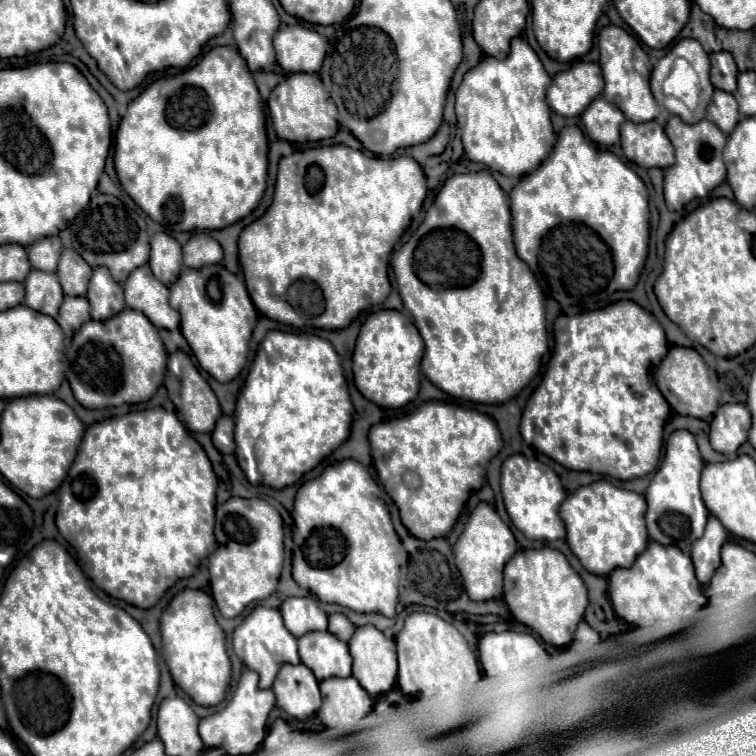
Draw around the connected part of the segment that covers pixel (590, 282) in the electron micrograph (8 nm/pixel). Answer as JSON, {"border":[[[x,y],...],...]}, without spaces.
{"border":[[[564,130],[564,134],[560,136],[550,160],[546,160],[544,164],[540,164],[534,172],[526,174],[510,192],[510,210],[512,210],[512,232],[514,232],[514,244],[516,244],[516,254],[520,256],[520,260],[524,260],[530,270],[534,272],[540,288],[552,296],[554,300],[558,300],[562,304],[564,310],[576,310],[576,312],[584,312],[584,310],[598,310],[602,306],[606,306],[606,300],[616,292],[616,290],[632,290],[638,282],[638,276],[642,272],[646,254],[648,254],[648,192],[644,182],[638,178],[638,174],[628,168],[616,154],[608,152],[608,150],[598,150],[598,148],[590,148],[588,144],[584,144],[582,134],[578,132],[576,138],[570,138],[572,130]]]}

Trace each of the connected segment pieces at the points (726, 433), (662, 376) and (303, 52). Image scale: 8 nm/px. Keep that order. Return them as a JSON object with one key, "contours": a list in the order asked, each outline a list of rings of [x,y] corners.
{"contours":[[[[744,404],[720,406],[710,424],[712,448],[722,454],[736,454],[740,444],[748,440],[750,426],[752,426],[750,412]]],[[[672,346],[664,356],[658,372],[656,372],[656,386],[660,388],[662,396],[668,400],[674,412],[682,416],[694,416],[708,420],[719,407],[719,378],[714,370],[702,360],[702,356],[694,348]]],[[[282,24],[274,36],[274,50],[284,72],[318,72],[326,56],[326,40],[312,28]]]]}

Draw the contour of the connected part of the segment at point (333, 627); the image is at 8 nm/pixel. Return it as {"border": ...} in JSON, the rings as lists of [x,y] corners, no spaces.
{"border":[[[332,614],[328,618],[328,632],[332,632],[336,638],[348,642],[352,638],[352,632],[356,630],[356,626],[344,616],[344,614]]]}

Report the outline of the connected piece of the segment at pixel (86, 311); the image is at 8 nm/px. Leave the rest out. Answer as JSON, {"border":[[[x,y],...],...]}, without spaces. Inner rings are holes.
{"border":[[[66,296],[62,306],[60,306],[60,316],[74,328],[78,330],[84,322],[90,320],[90,304],[84,296],[78,298],[70,298]]]}

